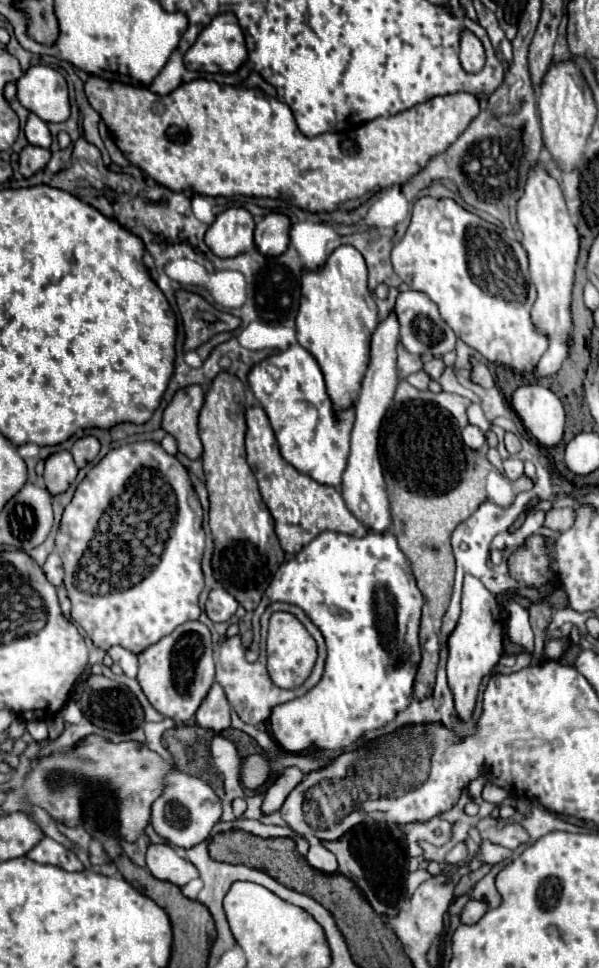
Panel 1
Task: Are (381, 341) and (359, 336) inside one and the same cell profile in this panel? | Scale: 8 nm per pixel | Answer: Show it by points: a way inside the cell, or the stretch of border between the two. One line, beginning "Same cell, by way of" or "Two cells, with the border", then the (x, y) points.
Two cells, with the border (355, 407), (366, 370), (370, 363), (371, 339), (379, 322)

